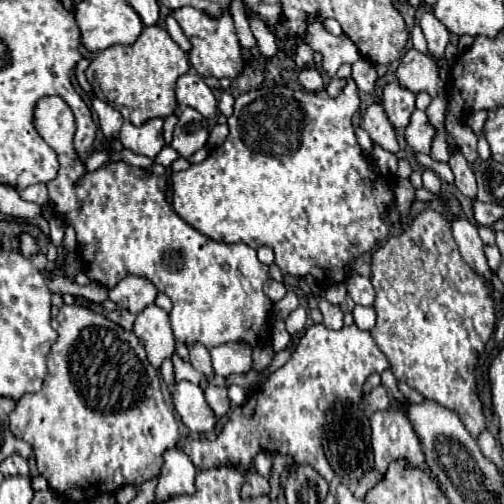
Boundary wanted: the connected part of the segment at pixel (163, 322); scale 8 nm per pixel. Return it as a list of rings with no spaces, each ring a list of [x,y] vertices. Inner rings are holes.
[[[148,305],[134,323],[134,335],[148,353],[148,361],[160,369],[162,361],[174,355],[176,339],[172,335],[168,313],[156,305]]]

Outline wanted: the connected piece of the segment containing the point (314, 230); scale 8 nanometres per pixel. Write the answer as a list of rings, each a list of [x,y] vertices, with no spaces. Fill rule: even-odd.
[[[352,77],[347,78],[344,91],[336,97],[324,97],[318,93],[306,93],[306,91],[294,91],[290,87],[272,87],[272,89],[258,89],[258,91],[250,91],[244,93],[236,99],[234,103],[234,113],[228,117],[228,137],[226,141],[212,151],[202,163],[192,163],[186,171],[174,173],[170,177],[172,183],[172,207],[174,211],[194,229],[198,229],[200,233],[208,235],[210,239],[216,241],[224,241],[224,243],[240,243],[244,241],[250,247],[260,247],[260,245],[268,245],[272,247],[274,255],[276,255],[276,265],[282,269],[282,273],[290,273],[296,277],[304,277],[308,273],[312,273],[316,277],[316,281],[322,287],[330,287],[334,283],[342,283],[344,275],[350,271],[350,265],[356,257],[360,257],[362,253],[370,251],[374,245],[386,241],[386,237],[390,235],[390,223],[386,221],[386,207],[392,205],[392,179],[386,177],[378,177],[378,173],[374,171],[372,163],[368,157],[364,157],[360,153],[360,145],[356,141],[354,135],[354,127],[352,127],[352,115],[358,111],[360,107],[360,95],[358,95],[358,87],[354,83]]]

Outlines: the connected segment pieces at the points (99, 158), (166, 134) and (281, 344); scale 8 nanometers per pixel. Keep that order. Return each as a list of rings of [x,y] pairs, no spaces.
[[[100,143],[100,149],[96,149],[96,153],[92,153],[92,155],[86,159],[86,163],[84,163],[86,171],[90,173],[90,171],[100,169],[100,167],[106,163],[108,155],[110,155],[110,149],[108,149],[108,151],[102,151],[102,143]]]
[[[173,113],[172,115],[164,119],[163,137],[164,137],[166,146],[170,146],[170,139],[172,139],[173,137],[173,130],[177,121],[178,121],[178,117],[176,113]]]
[[[278,319],[278,321],[274,323],[274,327],[272,327],[272,347],[274,347],[274,351],[278,353],[278,351],[282,351],[288,343],[290,343],[290,335],[288,335],[288,331],[286,331],[286,327],[284,327],[284,321]]]

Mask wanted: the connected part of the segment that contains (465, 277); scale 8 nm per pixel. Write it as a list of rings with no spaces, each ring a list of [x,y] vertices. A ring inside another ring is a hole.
[[[424,209],[420,215],[416,215],[416,219],[412,221],[412,225],[404,231],[400,231],[398,235],[390,235],[388,241],[378,247],[374,253],[372,253],[372,261],[370,261],[370,281],[374,285],[374,291],[376,291],[376,301],[374,301],[374,309],[376,309],[376,325],[372,327],[372,337],[376,341],[376,345],[382,349],[382,353],[388,357],[390,365],[392,365],[392,373],[396,375],[396,379],[400,381],[406,381],[412,389],[416,389],[418,393],[422,393],[426,399],[434,399],[438,401],[440,405],[452,409],[458,413],[460,421],[466,425],[466,429],[470,431],[472,437],[478,437],[484,429],[486,429],[486,419],[482,415],[482,403],[478,399],[478,393],[476,393],[476,381],[474,381],[474,367],[476,367],[476,361],[478,361],[478,351],[484,349],[486,341],[490,339],[490,335],[494,333],[496,329],[496,317],[498,317],[498,311],[496,311],[496,305],[494,305],[494,299],[492,299],[492,291],[476,291],[476,285],[482,285],[476,275],[470,275],[470,269],[454,269],[454,239],[452,239],[452,231],[450,231],[450,223],[444,221],[444,223],[436,223],[434,219],[448,219],[444,217],[442,213],[436,213],[434,209]]]

